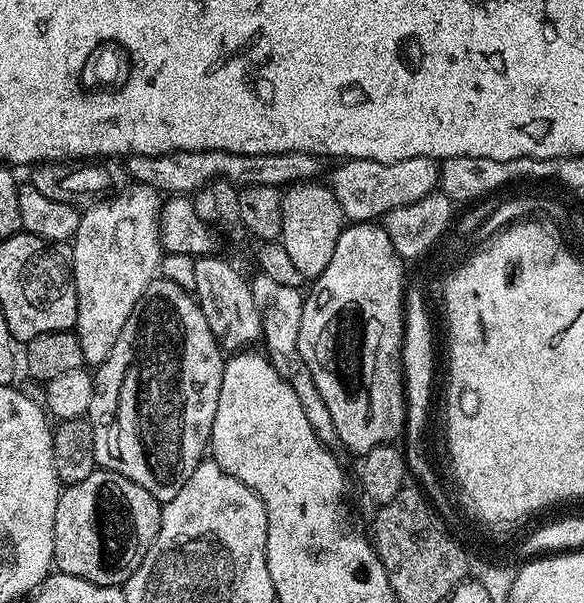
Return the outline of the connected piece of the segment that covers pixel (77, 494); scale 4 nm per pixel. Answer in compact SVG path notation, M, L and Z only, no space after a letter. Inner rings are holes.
M98 468L86 480L60 491L58 508L54 508L55 569L99 586L123 587L136 577L144 557L157 545L161 521L161 502L142 484L134 484L134 480L113 470Z

